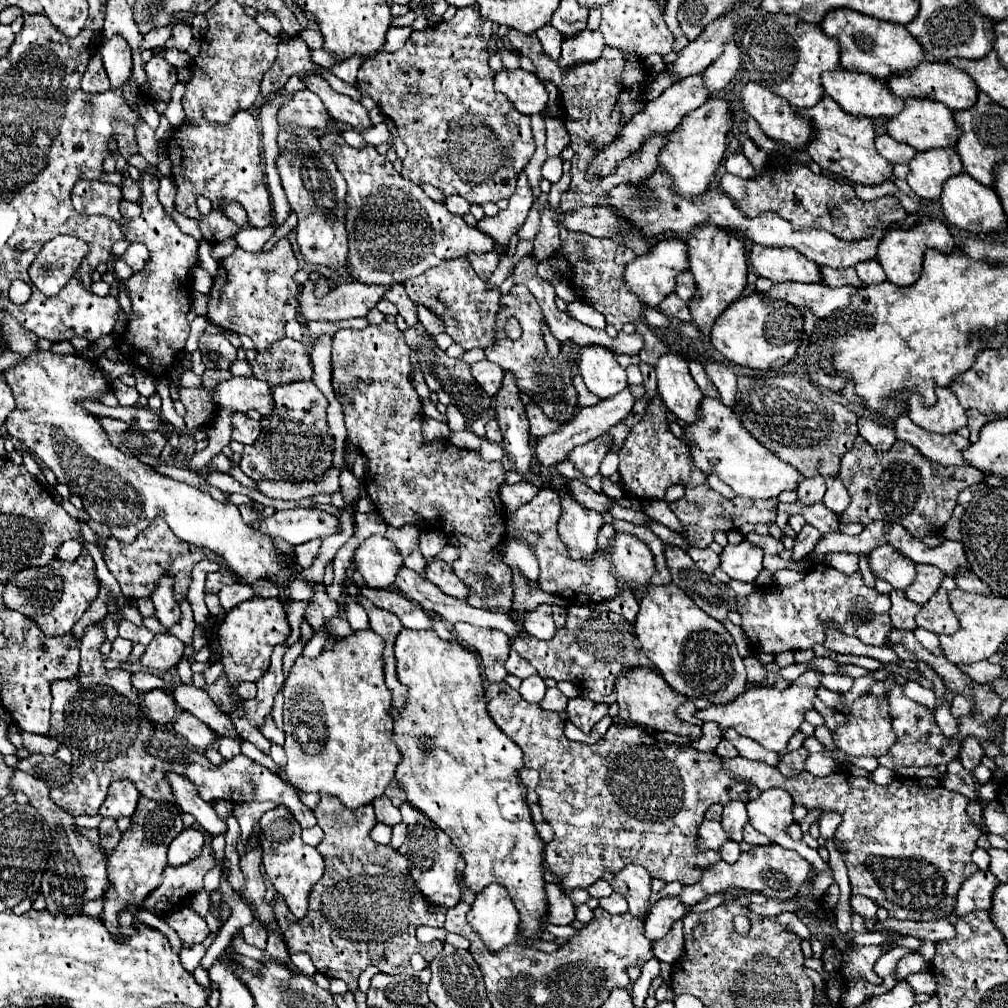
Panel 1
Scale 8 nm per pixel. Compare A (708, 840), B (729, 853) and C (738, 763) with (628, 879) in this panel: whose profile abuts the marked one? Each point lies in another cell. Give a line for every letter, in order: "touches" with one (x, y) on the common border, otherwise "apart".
A: apart
B: apart
C: apart

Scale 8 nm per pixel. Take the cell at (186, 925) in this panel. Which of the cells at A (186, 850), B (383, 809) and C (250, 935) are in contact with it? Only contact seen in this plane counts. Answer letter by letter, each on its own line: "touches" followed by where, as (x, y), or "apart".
A: apart
B: apart
C: apart

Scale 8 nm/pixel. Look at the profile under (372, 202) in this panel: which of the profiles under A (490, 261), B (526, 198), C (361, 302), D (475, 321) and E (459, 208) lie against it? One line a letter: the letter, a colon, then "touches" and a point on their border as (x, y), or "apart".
A: touches (479, 251)
B: touches (487, 236)
C: touches (367, 284)
D: touches (434, 266)
E: touches (451, 212)

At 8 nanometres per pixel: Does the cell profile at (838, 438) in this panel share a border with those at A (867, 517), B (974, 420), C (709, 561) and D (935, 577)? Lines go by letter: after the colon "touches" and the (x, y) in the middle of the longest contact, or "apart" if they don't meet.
A: touches (845, 453)
B: apart
C: apart
D: apart

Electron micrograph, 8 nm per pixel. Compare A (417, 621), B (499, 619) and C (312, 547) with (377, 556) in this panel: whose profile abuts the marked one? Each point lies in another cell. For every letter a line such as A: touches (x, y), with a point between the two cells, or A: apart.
A: touches (378, 588)
B: touches (396, 574)
C: apart

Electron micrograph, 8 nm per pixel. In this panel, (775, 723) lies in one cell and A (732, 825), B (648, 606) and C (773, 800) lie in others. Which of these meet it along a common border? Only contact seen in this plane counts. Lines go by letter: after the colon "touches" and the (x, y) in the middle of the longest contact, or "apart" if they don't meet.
A: apart
B: touches (728, 701)
C: apart

